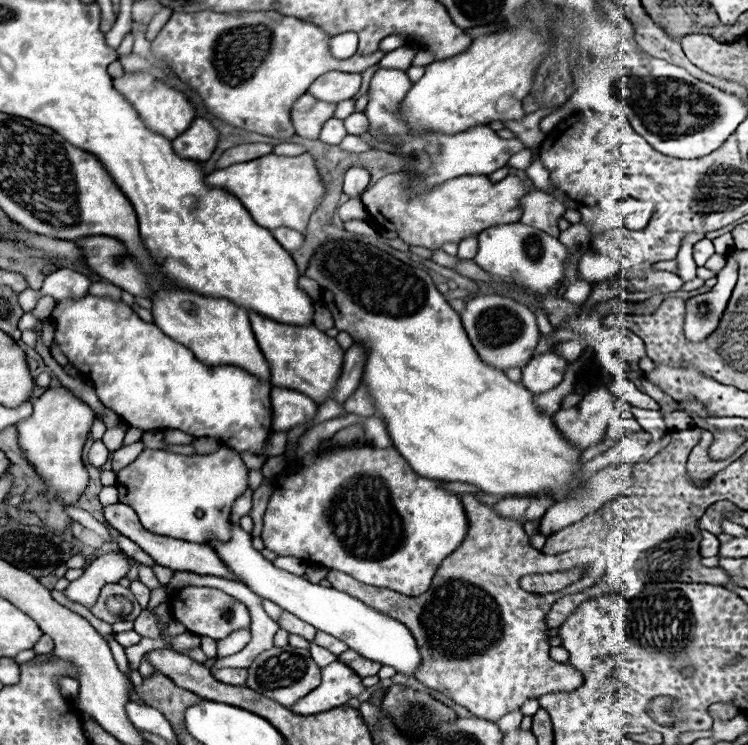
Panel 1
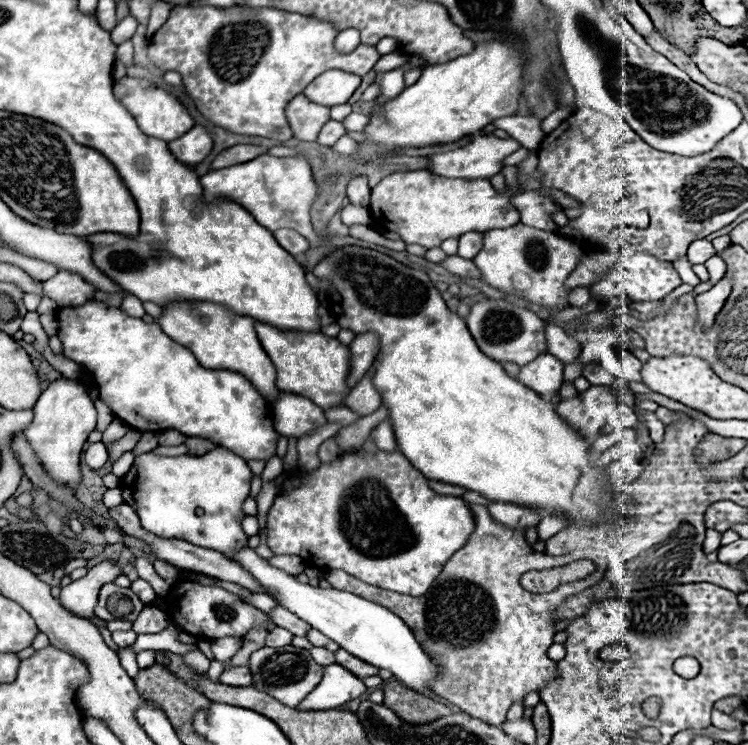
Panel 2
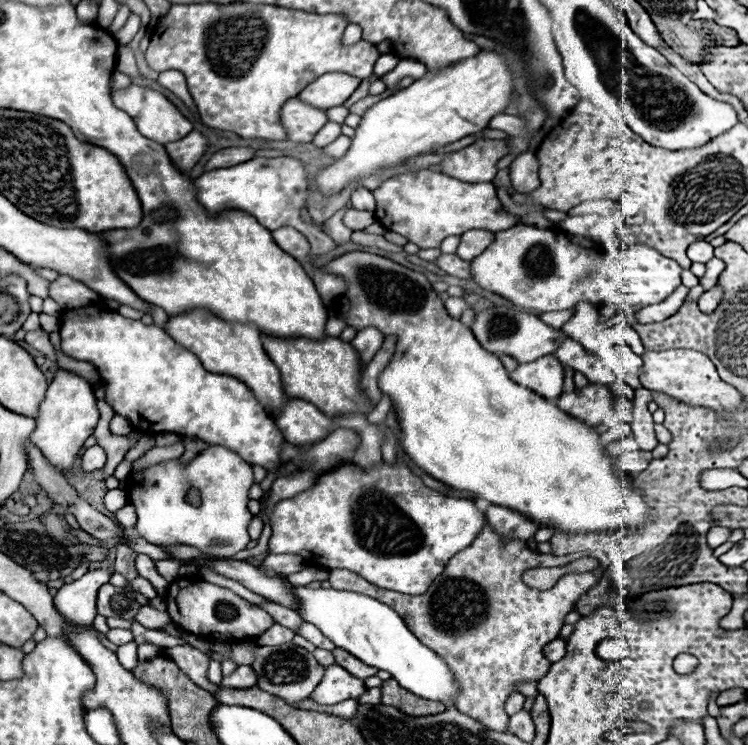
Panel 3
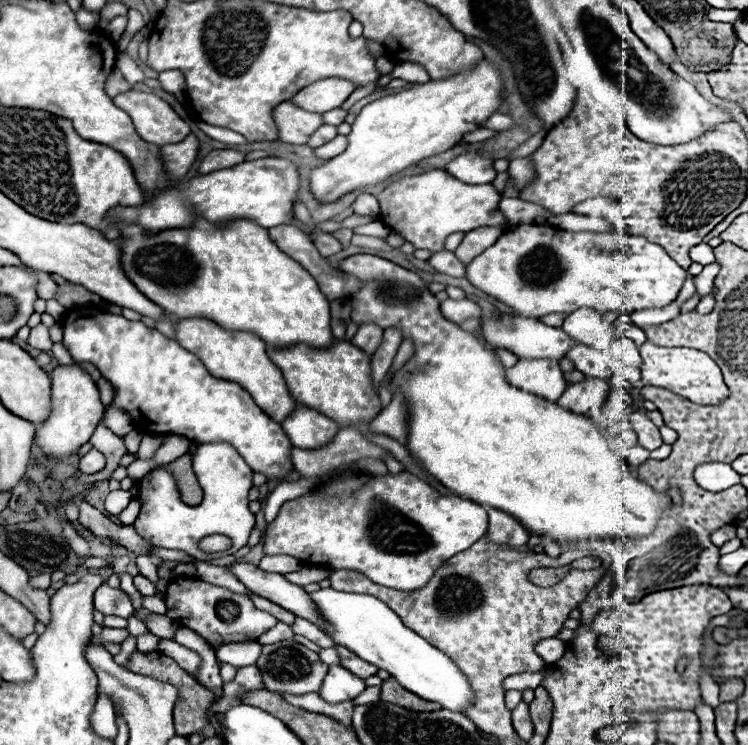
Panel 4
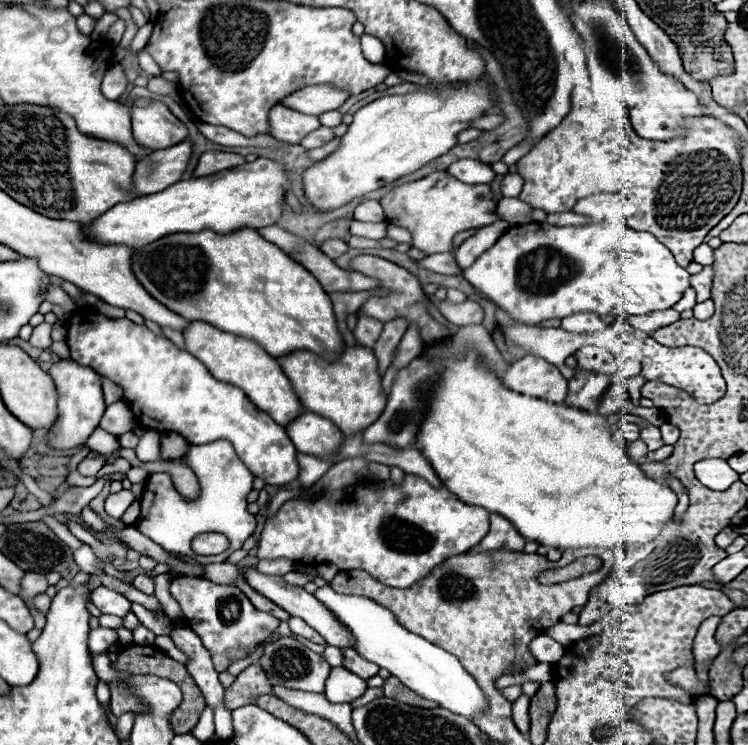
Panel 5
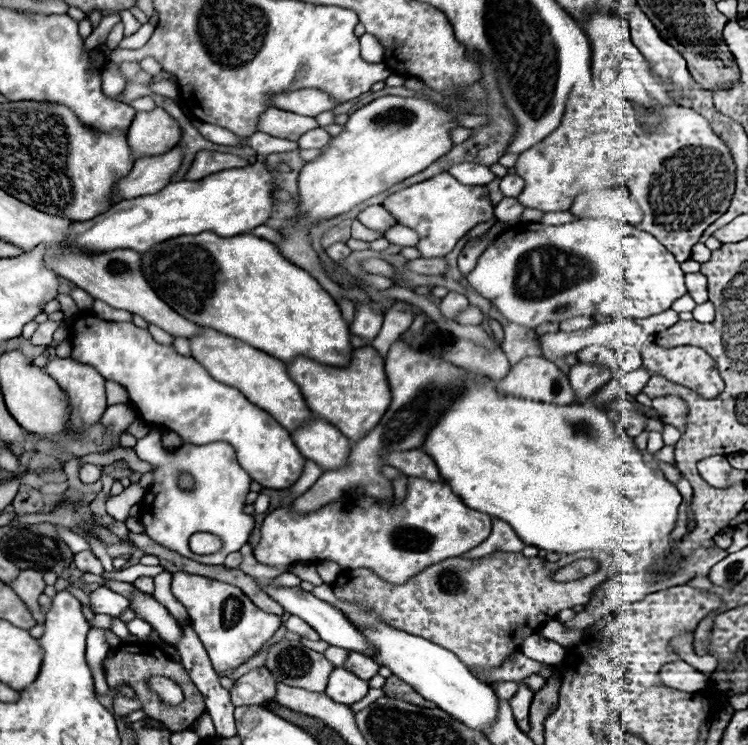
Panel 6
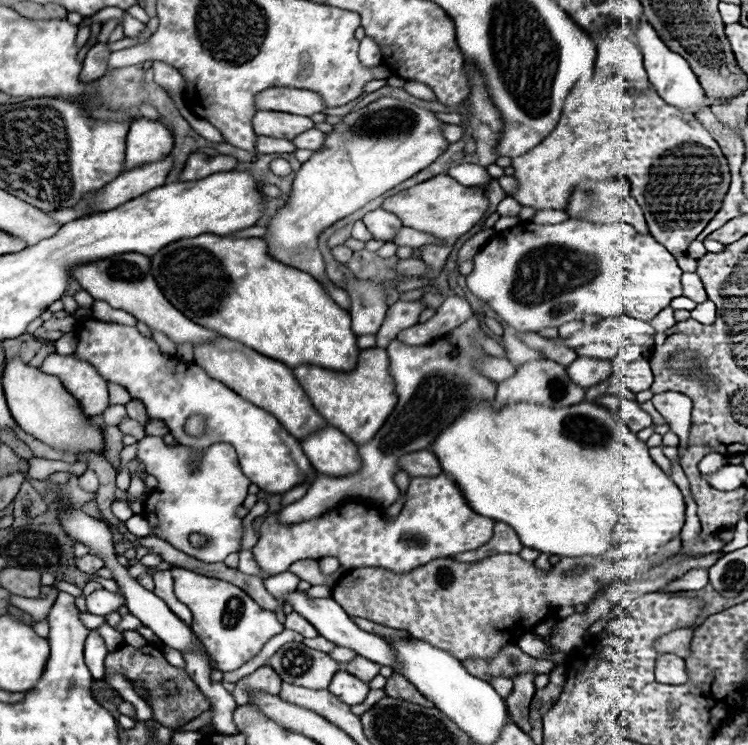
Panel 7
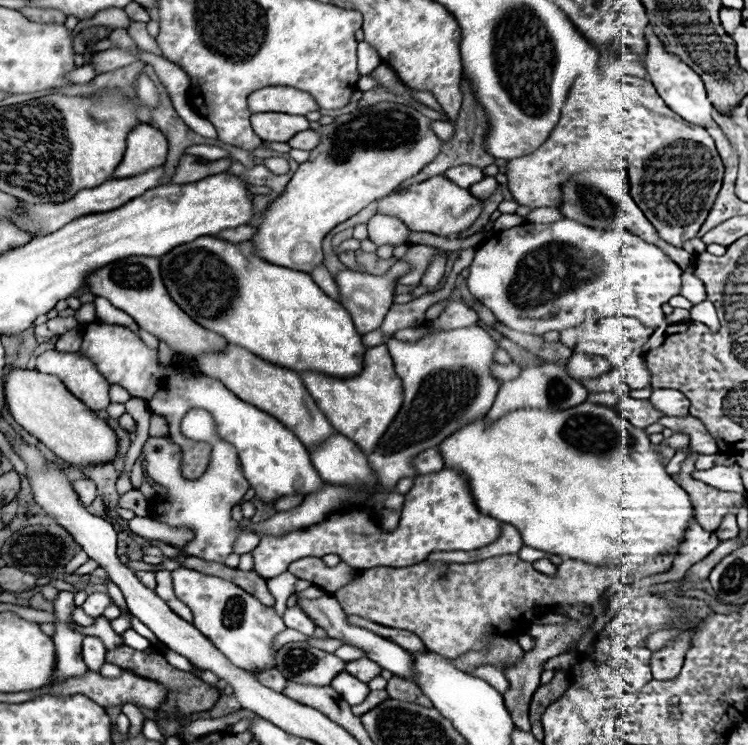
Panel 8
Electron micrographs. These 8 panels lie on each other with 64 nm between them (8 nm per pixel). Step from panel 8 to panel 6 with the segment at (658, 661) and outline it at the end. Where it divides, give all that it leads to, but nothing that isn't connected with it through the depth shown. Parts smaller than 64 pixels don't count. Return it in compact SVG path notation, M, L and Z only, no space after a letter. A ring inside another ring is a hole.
M684 660L666 664L658 676L664 686L670 686L682 692L700 692L708 686L708 678L698 670L694 670L690 664L686 664Z

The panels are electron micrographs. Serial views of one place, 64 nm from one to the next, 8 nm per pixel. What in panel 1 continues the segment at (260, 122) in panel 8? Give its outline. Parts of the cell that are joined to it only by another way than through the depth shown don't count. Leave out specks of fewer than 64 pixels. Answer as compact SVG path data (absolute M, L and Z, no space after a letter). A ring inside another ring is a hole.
M304 94L292 106L292 122L298 136L316 140L324 122L336 112L336 104L316 100L312 94Z

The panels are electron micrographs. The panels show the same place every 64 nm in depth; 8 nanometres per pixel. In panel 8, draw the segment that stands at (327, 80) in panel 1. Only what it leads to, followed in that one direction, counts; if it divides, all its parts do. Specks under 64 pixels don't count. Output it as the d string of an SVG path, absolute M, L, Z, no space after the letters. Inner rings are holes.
M288 86L256 90L248 98L248 108L250 112L290 112L296 116L306 116L308 112L320 110L318 102L310 94Z

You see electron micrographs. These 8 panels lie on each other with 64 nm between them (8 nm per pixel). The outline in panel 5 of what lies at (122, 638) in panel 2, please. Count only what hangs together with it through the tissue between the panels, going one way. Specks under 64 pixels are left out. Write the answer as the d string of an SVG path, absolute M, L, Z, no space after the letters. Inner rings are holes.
M96 628L90 632L90 642L88 642L88 648L92 654L98 654L98 652L106 652L110 644L116 644L118 642L118 632L112 630L112 628Z

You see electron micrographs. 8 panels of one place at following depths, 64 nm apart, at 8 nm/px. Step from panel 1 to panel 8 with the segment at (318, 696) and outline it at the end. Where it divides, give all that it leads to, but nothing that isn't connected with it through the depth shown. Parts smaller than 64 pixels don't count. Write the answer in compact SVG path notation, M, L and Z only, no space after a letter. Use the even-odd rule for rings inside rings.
M344 672L336 674L336 678L332 680L330 686L332 686L350 706L364 702L366 696L368 696L368 692L370 692L368 684L360 682L358 678L352 678L352 674L344 674Z

